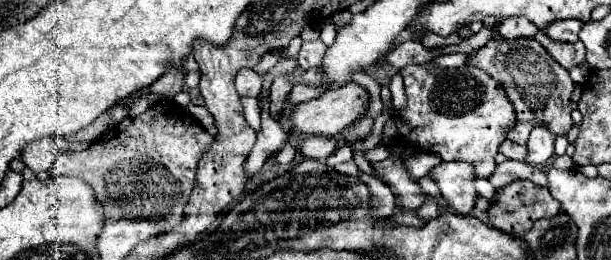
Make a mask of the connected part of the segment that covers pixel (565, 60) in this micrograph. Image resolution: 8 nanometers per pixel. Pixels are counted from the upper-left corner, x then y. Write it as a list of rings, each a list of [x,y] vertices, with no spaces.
[[[538,31],[534,39],[540,41],[540,45],[544,45],[544,49],[552,55],[552,59],[568,71],[584,61],[586,49],[580,41],[576,41],[576,43],[558,43],[558,41],[552,41],[544,31]]]

